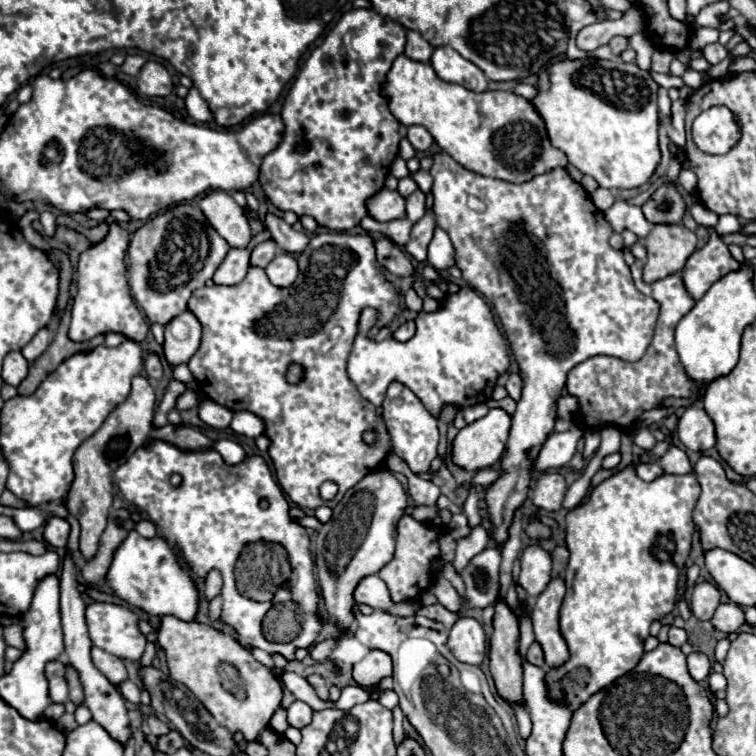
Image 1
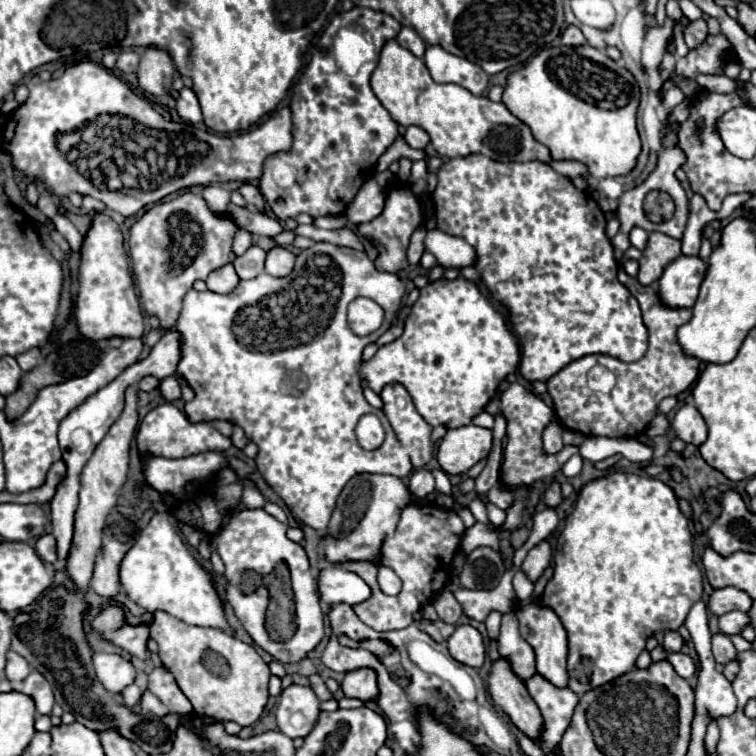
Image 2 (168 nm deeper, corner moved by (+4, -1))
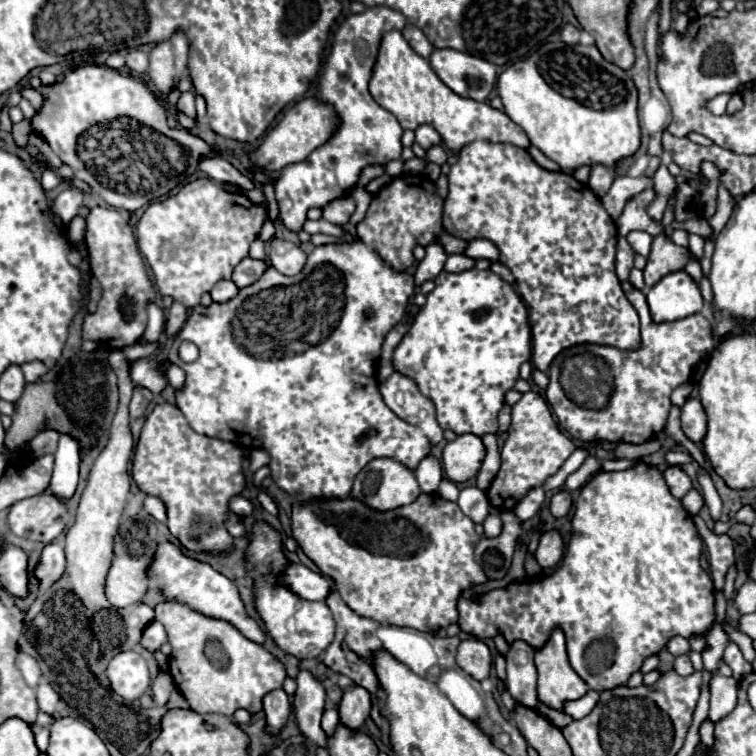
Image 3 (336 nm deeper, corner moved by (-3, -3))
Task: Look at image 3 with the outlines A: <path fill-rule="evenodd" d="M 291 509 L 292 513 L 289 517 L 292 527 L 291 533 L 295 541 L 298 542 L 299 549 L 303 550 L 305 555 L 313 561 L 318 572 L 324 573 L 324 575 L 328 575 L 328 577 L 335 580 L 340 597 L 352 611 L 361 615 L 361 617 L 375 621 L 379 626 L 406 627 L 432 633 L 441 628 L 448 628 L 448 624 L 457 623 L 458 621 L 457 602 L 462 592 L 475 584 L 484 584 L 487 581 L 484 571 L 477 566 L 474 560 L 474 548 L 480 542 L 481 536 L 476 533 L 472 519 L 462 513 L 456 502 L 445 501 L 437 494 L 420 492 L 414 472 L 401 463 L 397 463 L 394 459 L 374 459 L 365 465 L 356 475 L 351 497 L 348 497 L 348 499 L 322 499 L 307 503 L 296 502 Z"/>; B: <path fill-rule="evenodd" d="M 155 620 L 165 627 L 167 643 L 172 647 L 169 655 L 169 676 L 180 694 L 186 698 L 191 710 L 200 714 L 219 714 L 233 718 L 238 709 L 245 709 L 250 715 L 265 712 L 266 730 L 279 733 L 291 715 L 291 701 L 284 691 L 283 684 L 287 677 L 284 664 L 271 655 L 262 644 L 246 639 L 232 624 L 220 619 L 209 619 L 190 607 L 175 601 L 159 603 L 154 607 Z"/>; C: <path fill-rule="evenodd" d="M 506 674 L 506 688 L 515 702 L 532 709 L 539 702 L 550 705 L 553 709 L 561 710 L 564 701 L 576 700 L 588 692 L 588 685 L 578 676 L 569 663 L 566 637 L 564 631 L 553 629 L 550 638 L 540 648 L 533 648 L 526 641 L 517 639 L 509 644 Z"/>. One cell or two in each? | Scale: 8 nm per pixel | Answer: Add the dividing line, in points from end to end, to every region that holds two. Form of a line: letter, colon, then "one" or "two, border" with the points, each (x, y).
A: two, border (420, 492), (412, 502), (383, 512), (370, 509), (351, 496)
B: two, border (282, 688), (272, 689), (263, 697), (263, 711)
C: two, border (535, 648), (534, 666), (537, 671), (536, 692), (539, 701)

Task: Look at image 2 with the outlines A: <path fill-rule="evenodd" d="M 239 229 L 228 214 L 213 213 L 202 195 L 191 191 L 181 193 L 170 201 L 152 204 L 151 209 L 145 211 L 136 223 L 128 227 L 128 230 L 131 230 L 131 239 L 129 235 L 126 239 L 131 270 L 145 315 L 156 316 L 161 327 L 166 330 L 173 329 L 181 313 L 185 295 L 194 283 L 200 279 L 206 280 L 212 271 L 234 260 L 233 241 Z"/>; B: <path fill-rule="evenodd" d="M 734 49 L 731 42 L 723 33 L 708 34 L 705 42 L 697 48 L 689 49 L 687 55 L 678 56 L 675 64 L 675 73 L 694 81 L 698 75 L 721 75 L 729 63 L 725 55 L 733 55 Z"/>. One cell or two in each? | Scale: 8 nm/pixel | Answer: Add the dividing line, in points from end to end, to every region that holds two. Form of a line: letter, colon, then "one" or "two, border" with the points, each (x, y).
A: one
B: one

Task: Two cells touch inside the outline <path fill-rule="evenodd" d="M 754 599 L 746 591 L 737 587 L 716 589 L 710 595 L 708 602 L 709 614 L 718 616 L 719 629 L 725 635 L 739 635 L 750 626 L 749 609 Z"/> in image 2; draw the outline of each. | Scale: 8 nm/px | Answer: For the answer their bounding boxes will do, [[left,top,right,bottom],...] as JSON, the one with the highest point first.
[[706,587,754,616],[718,610,750,635]]

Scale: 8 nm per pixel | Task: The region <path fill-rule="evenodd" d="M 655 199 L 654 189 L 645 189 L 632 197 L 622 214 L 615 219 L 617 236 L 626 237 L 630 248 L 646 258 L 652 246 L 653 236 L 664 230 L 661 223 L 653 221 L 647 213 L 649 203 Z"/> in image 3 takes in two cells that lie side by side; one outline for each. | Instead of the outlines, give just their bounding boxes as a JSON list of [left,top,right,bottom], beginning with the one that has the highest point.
[[615,188,664,237],[626,230,653,258]]

